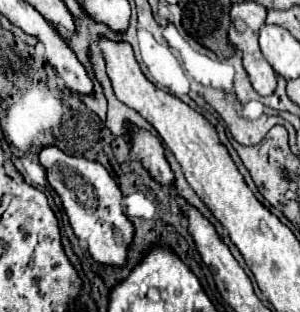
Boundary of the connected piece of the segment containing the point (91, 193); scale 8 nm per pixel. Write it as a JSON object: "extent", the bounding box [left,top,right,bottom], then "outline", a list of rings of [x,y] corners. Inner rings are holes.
{"extent":[39,145,135,267],"outline":[[[53,145],[41,149],[39,161],[47,171],[47,181],[63,201],[73,233],[87,241],[91,257],[103,265],[123,267],[127,263],[135,227],[123,211],[121,191],[113,177],[107,173],[107,169],[97,161],[65,155],[61,149]]]}

